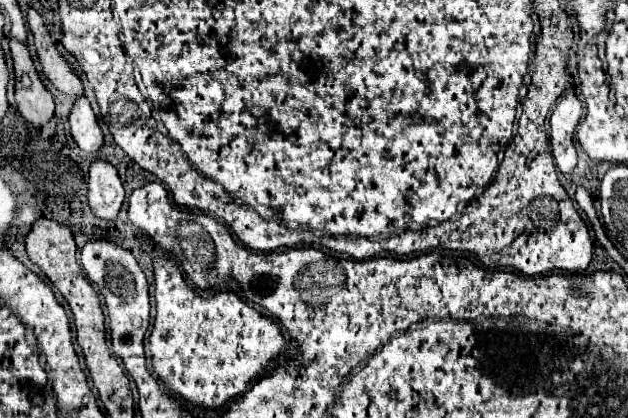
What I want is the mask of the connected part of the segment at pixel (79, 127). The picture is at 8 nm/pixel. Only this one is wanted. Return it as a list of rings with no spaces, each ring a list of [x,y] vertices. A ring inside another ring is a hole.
[[[79,97],[69,113],[69,125],[71,125],[71,135],[77,141],[77,145],[87,151],[95,153],[103,145],[103,131],[97,123],[97,117],[87,101],[87,97]]]

